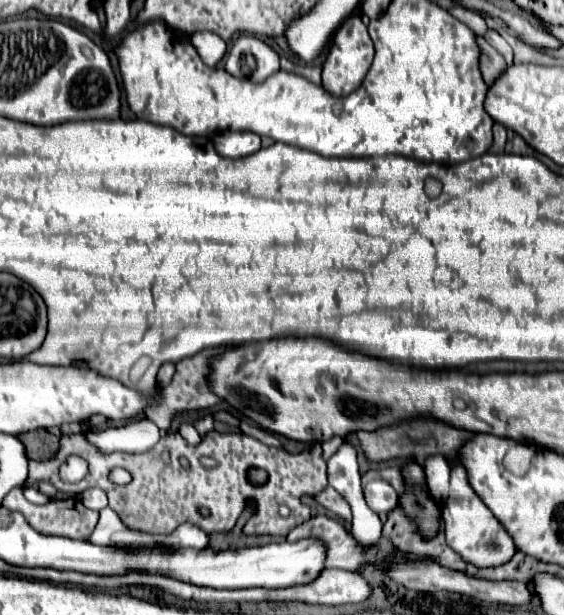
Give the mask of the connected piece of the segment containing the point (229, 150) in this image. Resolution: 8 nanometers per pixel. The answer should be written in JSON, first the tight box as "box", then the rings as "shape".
{"box":[213,132,261,158],"shape":[[[225,132],[213,136],[213,146],[225,158],[243,158],[261,148],[261,138],[253,132]]]}

